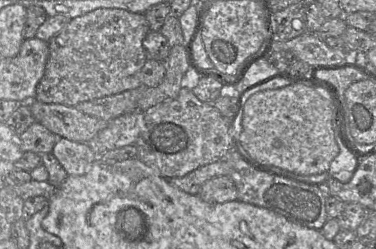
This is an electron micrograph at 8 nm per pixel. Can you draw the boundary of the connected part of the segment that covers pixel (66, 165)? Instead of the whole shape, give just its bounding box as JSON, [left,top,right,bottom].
[52,138,98,175]

